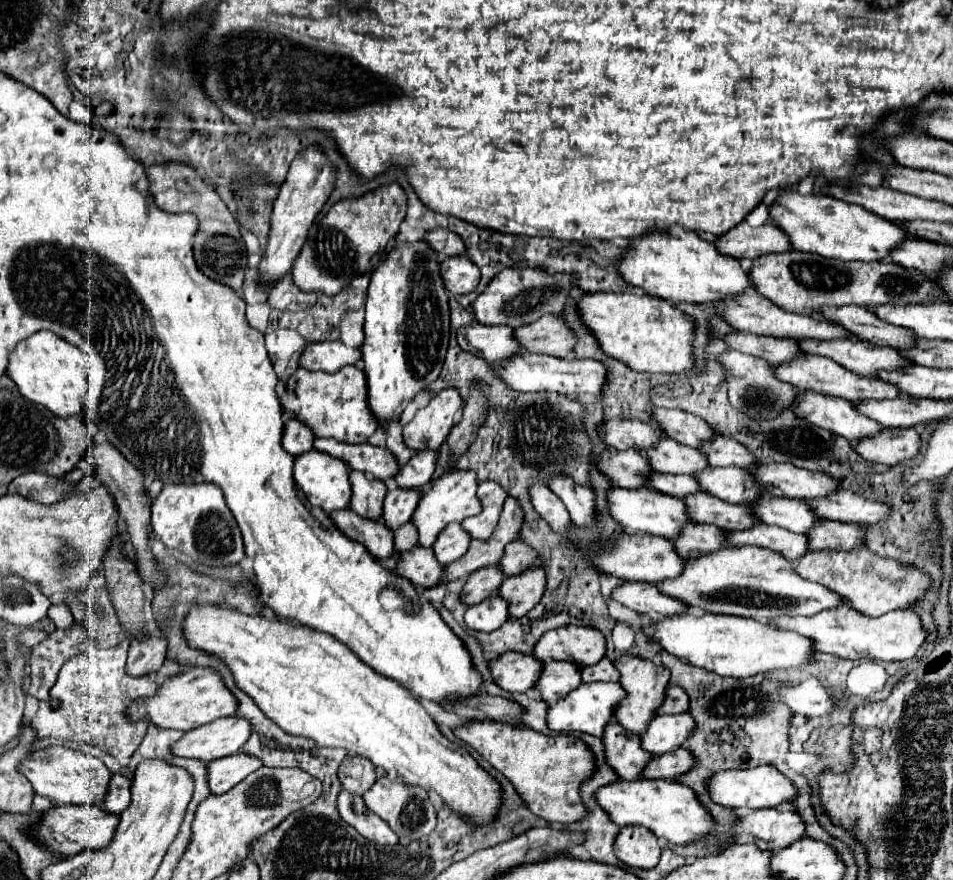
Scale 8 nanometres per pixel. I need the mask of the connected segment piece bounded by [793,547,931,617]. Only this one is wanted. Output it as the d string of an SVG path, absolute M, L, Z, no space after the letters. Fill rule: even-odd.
M867 547L851 551L811 551L807 557L803 557L803 561L793 561L793 565L799 577L821 583L847 601L855 611L869 617L879 617L895 609L909 609L915 599L931 587L931 579L925 573L913 567L905 567L893 559L881 559Z

